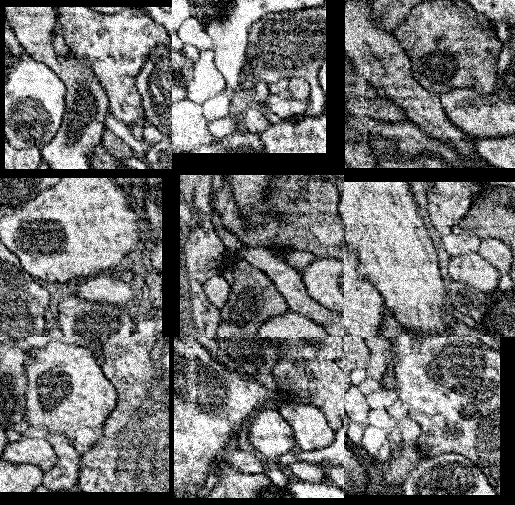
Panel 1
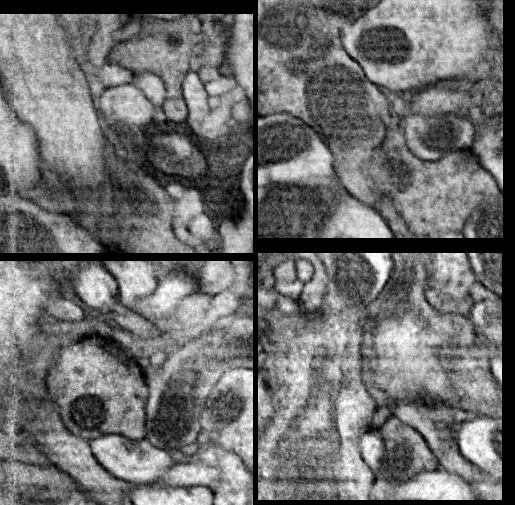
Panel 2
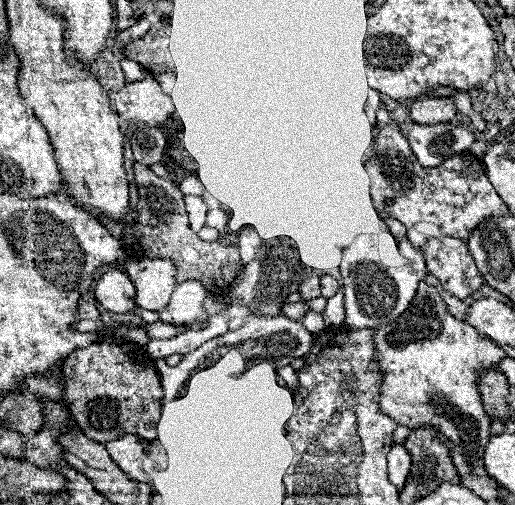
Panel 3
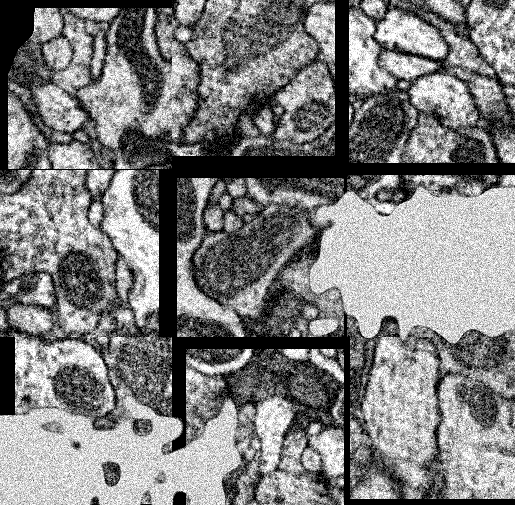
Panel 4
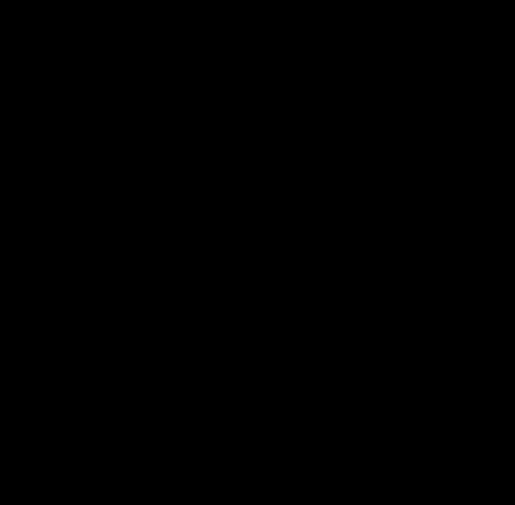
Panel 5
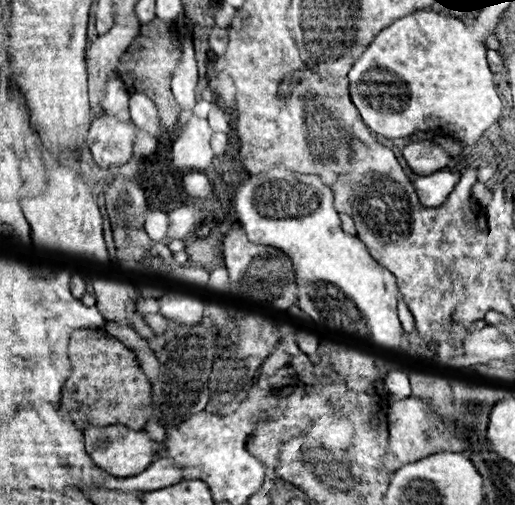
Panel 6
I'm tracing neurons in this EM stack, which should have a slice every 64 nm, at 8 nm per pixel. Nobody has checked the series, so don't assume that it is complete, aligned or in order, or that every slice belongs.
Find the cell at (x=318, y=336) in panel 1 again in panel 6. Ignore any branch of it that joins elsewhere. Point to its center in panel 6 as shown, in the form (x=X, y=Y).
(x=438, y=493)

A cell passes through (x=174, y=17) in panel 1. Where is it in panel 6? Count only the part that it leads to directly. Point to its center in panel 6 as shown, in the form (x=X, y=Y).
(x=180, y=220)

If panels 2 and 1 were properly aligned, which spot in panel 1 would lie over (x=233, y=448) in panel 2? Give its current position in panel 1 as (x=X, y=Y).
(x=63, y=427)

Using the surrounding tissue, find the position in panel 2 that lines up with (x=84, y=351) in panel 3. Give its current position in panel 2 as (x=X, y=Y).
(x=68, y=350)

